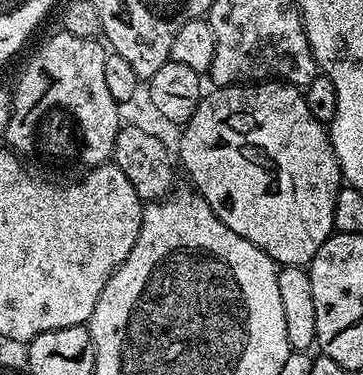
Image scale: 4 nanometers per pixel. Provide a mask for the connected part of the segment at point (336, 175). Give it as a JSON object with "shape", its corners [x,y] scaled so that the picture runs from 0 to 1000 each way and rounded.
{"shape":[[[691,219],[650,224],[631,235],[590,235],[559,253],[551,283],[540,283],[540,304],[529,304],[529,315],[499,344],[499,352],[490,405],[485,395],[488,435],[496,440],[499,456],[501,448],[512,456],[532,509],[548,512],[562,528],[562,539],[573,539],[573,549],[584,549],[595,581],[606,581],[606,592],[617,592],[617,603],[628,603],[628,613],[650,613],[650,624],[661,624],[661,635],[683,635],[683,645],[694,645],[694,656],[727,667],[727,677],[738,677],[738,688],[749,688],[758,704],[769,709],[851,707],[871,667],[882,667],[882,656],[893,656],[893,645],[920,619],[926,517],[948,496],[948,483],[901,333],[860,315],[860,293],[848,293],[848,272],[835,237],[785,219]]]}

